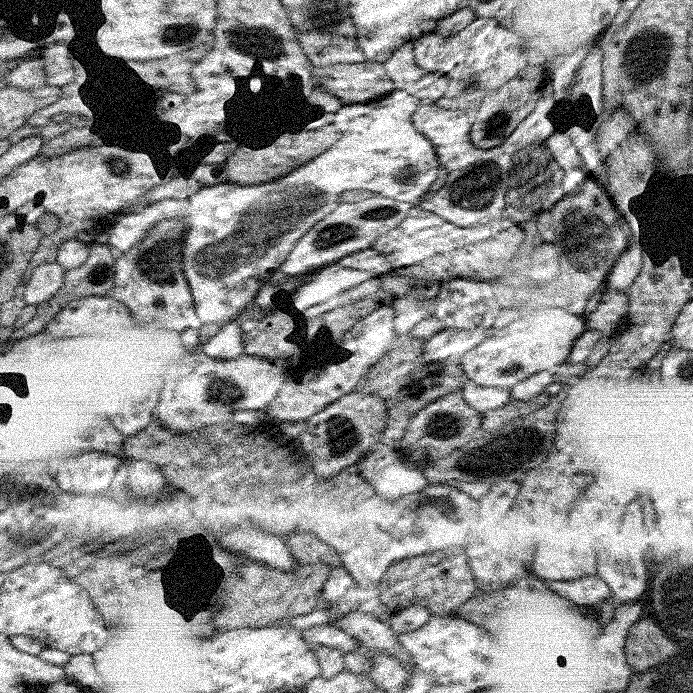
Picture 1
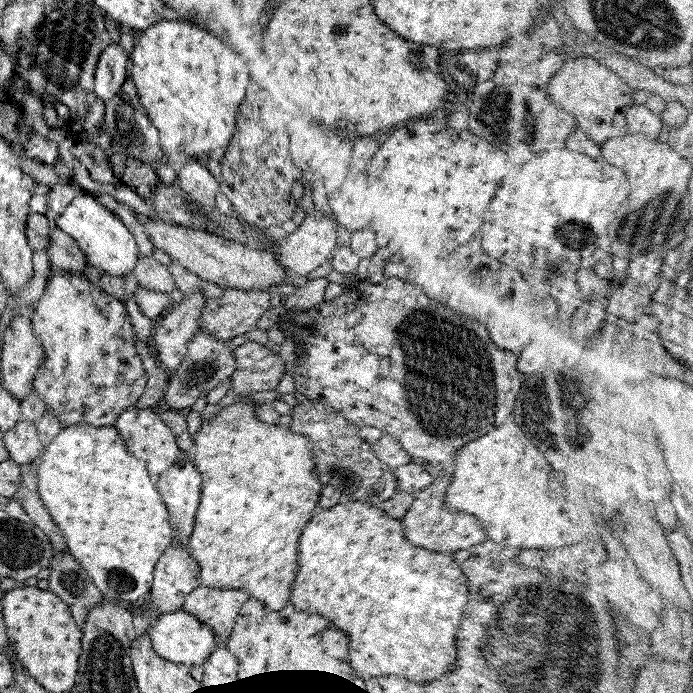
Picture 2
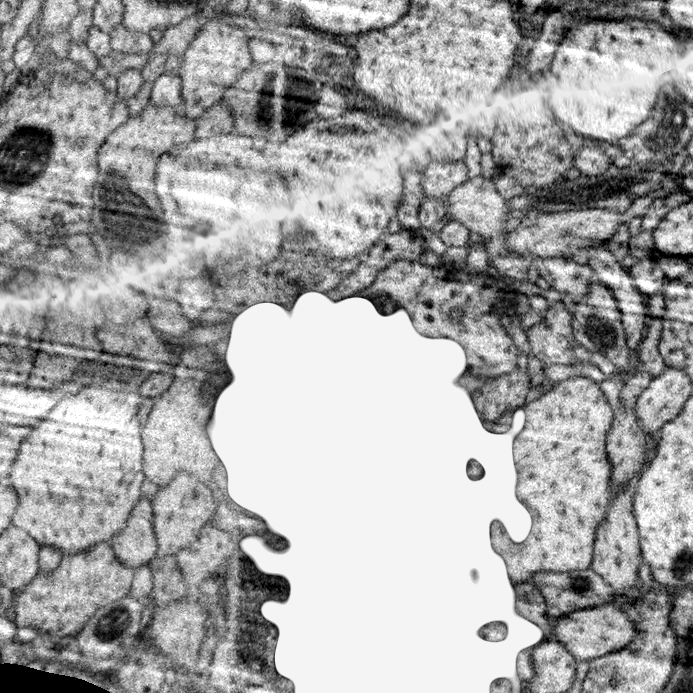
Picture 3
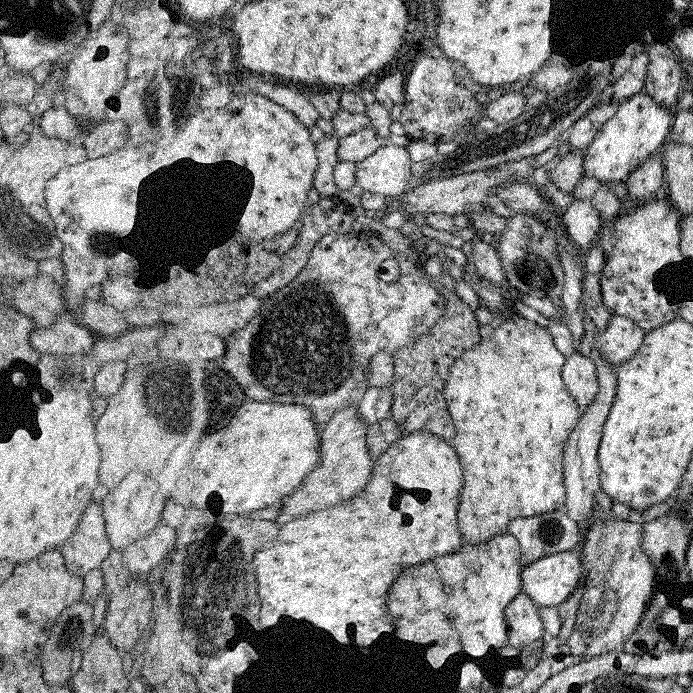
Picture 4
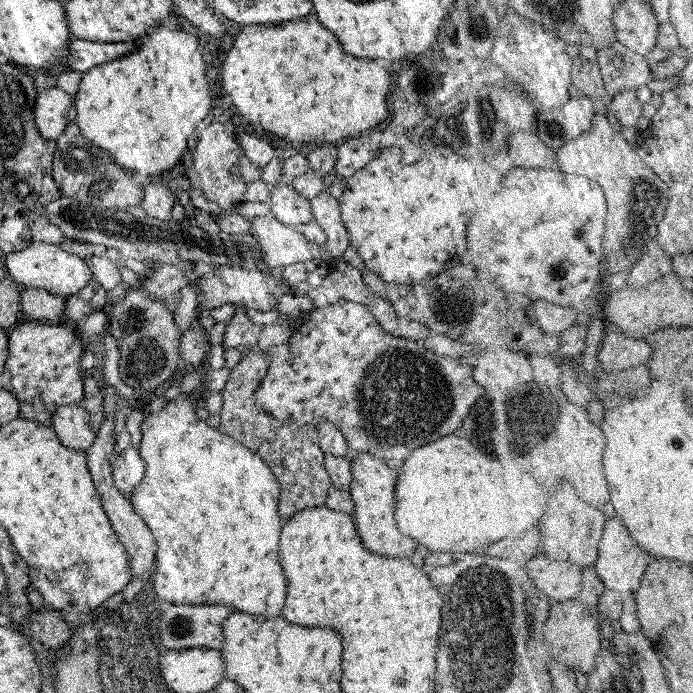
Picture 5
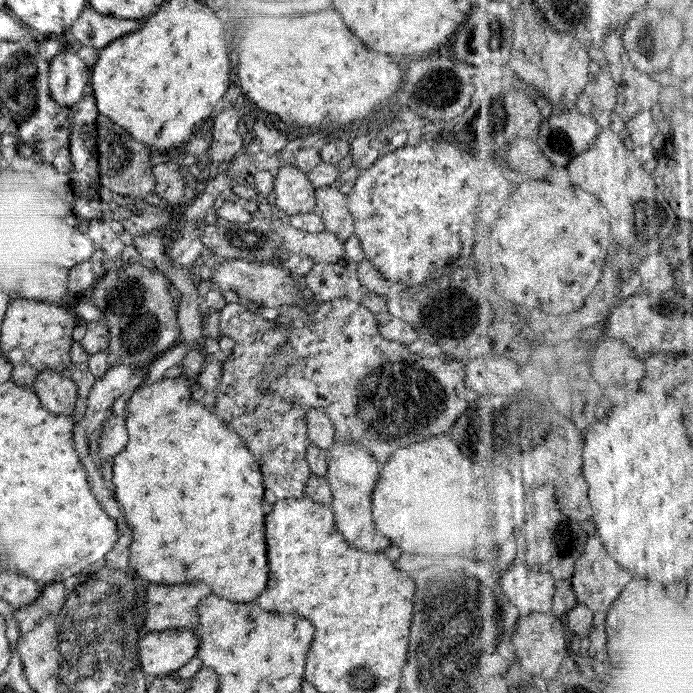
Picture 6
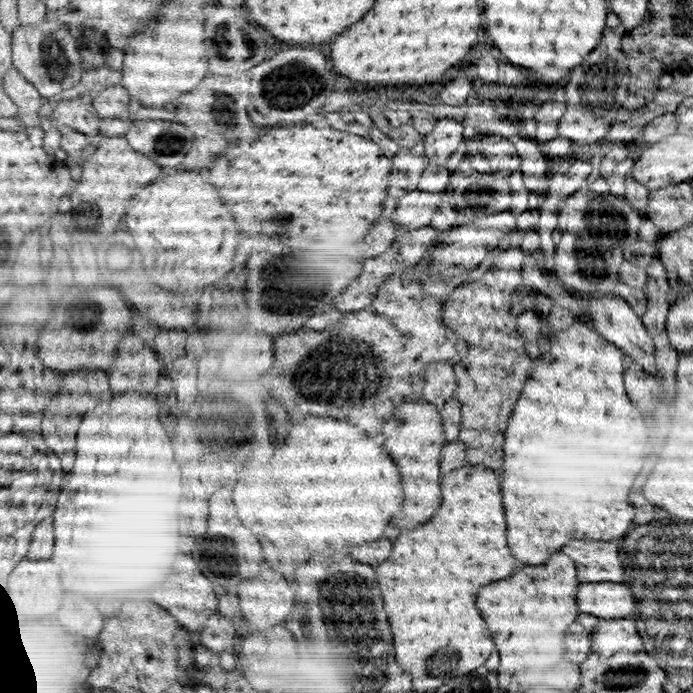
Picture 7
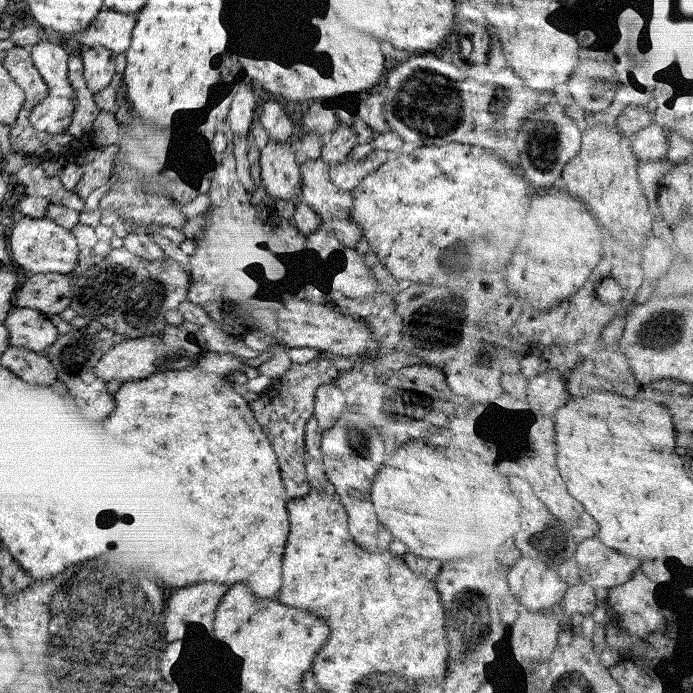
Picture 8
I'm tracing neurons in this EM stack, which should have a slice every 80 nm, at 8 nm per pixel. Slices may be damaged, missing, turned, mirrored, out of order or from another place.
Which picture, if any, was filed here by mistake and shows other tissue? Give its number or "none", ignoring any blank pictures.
1

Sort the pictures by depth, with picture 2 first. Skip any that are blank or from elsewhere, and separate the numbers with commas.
2, 3, 4, 5, 6, 7, 8

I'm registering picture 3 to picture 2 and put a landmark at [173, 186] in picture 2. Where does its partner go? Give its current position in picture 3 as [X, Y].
[623, 174]

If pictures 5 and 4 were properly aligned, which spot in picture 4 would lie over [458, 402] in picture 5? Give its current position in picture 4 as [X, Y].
[240, 367]

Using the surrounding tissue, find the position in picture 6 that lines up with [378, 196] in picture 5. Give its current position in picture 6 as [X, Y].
[383, 198]

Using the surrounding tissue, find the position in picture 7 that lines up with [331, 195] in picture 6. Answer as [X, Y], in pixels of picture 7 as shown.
[411, 160]

